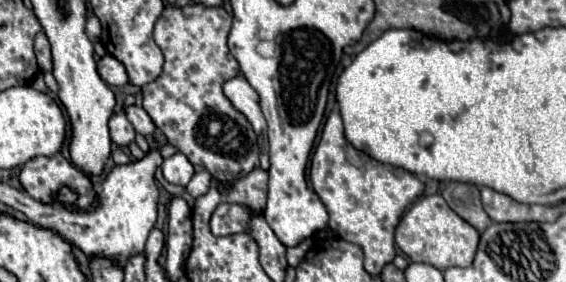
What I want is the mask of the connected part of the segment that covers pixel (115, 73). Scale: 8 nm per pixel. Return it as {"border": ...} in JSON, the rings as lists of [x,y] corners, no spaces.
{"border":[[[109,54],[97,62],[97,70],[99,70],[99,76],[110,86],[122,86],[128,83],[125,66]]]}

